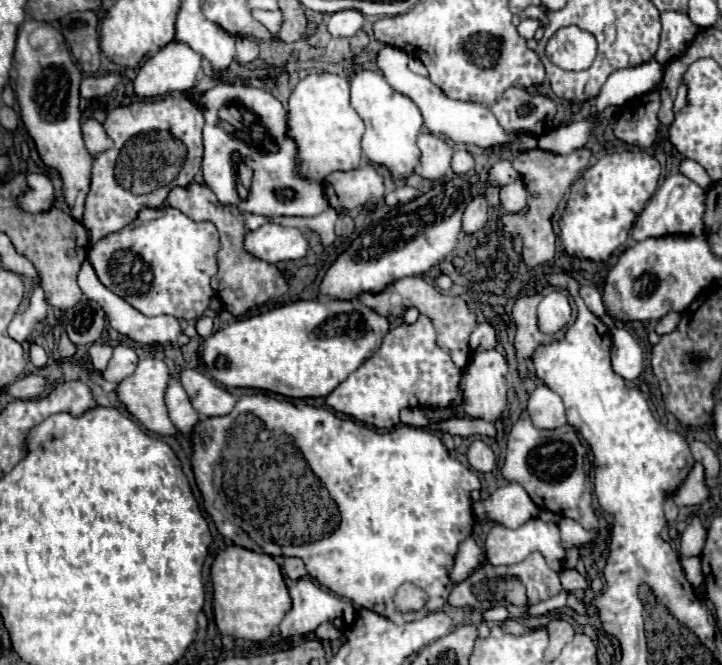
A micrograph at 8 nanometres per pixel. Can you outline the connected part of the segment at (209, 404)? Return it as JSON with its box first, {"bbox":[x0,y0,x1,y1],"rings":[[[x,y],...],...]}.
{"bbox":[180,368,236,416],"rings":[[[184,368],[180,372],[180,382],[190,396],[194,410],[202,416],[226,416],[236,404],[236,398],[226,388],[216,386],[198,370]]]}

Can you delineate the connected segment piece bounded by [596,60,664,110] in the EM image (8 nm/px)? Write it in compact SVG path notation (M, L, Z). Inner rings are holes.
M656 60L644 62L634 68L616 70L614 74L610 74L604 88L600 90L600 94L596 98L596 110L604 110L612 104L622 106L628 100L634 100L650 90L656 90L662 80L662 70L664 70L664 66L662 64L658 66Z

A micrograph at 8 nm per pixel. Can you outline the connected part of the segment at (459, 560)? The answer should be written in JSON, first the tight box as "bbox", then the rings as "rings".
{"bbox":[450,536,484,582],"rings":[[[468,536],[460,544],[460,548],[458,548],[458,556],[456,556],[456,562],[454,562],[454,568],[452,568],[450,578],[454,582],[460,582],[468,574],[472,574],[482,562],[484,562],[484,552],[478,548],[478,544],[474,542],[474,538]]]}

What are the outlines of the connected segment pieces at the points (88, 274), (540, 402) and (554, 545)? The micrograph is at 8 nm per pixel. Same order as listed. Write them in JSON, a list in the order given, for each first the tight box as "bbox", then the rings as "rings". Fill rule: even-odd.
[{"bbox":[78,262,188,346],"rings":[[[84,262],[80,272],[78,272],[78,286],[80,290],[94,302],[98,302],[102,306],[102,310],[106,312],[106,318],[110,322],[110,326],[120,332],[120,334],[126,334],[128,338],[132,338],[134,342],[140,342],[140,344],[166,344],[166,342],[174,342],[178,346],[182,344],[188,344],[188,336],[182,332],[180,328],[180,322],[174,318],[174,316],[154,316],[154,318],[148,318],[144,316],[142,312],[138,312],[136,308],[132,308],[126,300],[122,300],[120,296],[116,296],[114,292],[110,292],[98,278],[96,278],[96,272],[94,268]]]},{"bbox":[526,384,566,430],"rings":[[[540,384],[532,392],[526,410],[528,410],[536,428],[554,430],[554,428],[560,428],[566,424],[564,404],[562,404],[560,396],[556,392],[552,392],[550,388],[546,388],[544,384]]]},{"bbox":[486,518,566,572],"rings":[[[532,518],[532,520],[528,520],[526,524],[522,524],[516,530],[510,530],[506,526],[494,524],[494,528],[488,532],[488,538],[486,538],[486,560],[490,564],[494,564],[494,566],[522,562],[534,550],[542,552],[542,556],[546,558],[546,562],[550,564],[550,568],[554,568],[556,572],[562,572],[566,550],[564,550],[562,540],[560,540],[560,530],[552,522],[542,522],[540,518]]]}]

